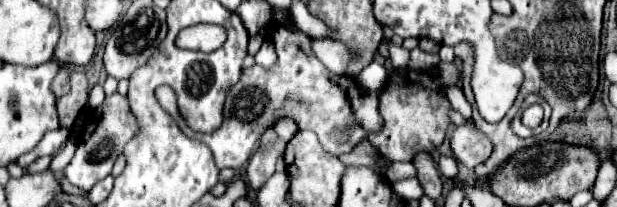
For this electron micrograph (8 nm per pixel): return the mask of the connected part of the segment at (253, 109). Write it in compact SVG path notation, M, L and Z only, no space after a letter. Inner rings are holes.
M284 22L272 28L272 42L276 46L278 64L272 70L266 70L262 66L252 66L242 72L238 84L228 92L224 112L228 114L214 134L196 134L192 132L182 116L176 116L176 124L182 128L184 134L190 138L200 138L206 142L206 146L214 154L216 166L222 168L240 168L244 166L252 152L256 150L256 144L262 136L262 132L272 126L282 116L292 116L300 130L312 130L320 138L322 146L332 152L334 156L340 156L342 152L348 152L356 142L366 140L370 132L376 132L380 128L380 114L378 114L378 90L362 94L356 82L350 78L350 92L346 84L346 92L342 92L340 84L332 78L330 70L314 56L310 48L310 36L296 30L292 24ZM336 132L346 132L348 142L328 142Z

